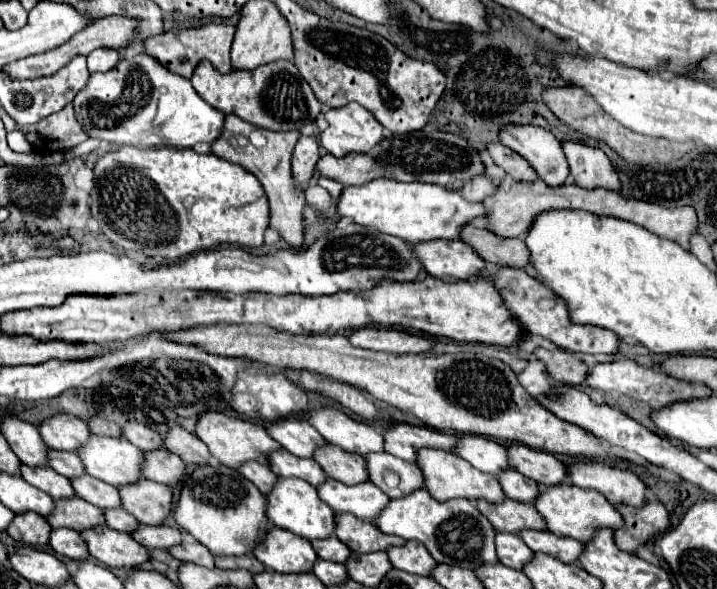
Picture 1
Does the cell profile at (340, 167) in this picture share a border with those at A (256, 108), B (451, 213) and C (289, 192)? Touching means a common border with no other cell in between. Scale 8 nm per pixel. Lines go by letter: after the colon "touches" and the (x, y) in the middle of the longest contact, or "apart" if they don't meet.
A: apart
B: touches (362, 184)
C: apart

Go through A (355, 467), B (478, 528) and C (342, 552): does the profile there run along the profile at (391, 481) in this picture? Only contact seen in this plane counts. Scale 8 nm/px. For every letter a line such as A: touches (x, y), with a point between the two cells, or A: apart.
A: touches (367, 468)
B: touches (407, 494)
C: apart

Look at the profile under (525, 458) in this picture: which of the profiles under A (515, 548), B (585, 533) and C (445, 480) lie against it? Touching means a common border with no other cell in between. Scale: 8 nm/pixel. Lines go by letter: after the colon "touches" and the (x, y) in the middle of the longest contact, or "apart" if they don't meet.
A: apart
B: touches (553, 485)
C: apart

